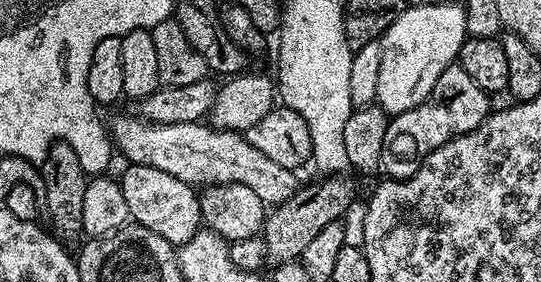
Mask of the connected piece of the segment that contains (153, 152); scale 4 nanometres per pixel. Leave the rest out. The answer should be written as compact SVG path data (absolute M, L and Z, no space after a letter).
M143 116L116 117L110 121L110 140L125 157L125 162L146 167L158 167L158 171L166 171L166 175L174 175L174 179L182 179L182 183L193 187L207 187L210 185L225 185L226 183L242 183L242 187L250 187L258 199L264 201L265 206L281 205L286 199L296 194L298 182L297 174L293 170L282 167L282 163L274 163L267 155L262 155L258 147L254 147L239 132L231 129L218 129L208 123L156 123L145 121Z

